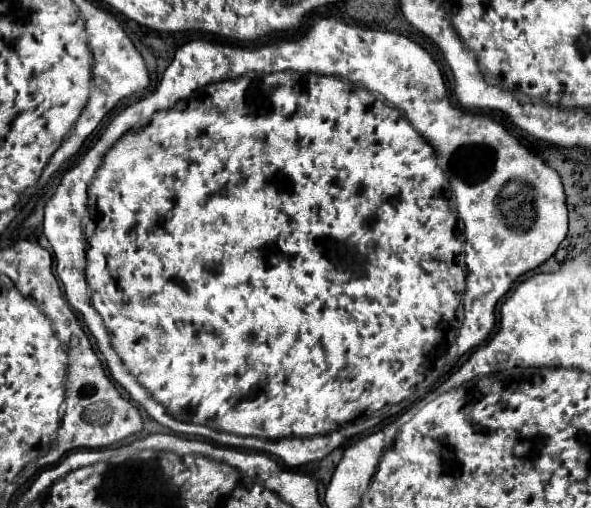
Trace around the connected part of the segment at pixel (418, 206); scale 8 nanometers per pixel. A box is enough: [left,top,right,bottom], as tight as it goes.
[44,18,568,492]

